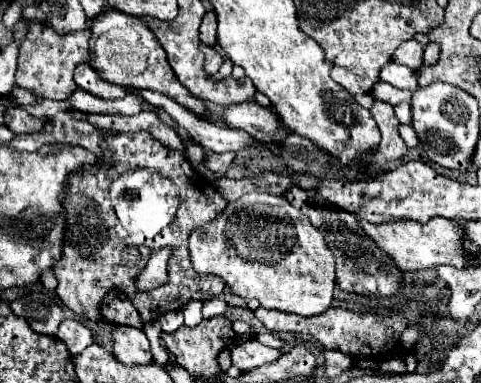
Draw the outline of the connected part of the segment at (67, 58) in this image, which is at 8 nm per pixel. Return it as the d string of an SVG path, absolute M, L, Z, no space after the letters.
M41 23L29 25L29 37L25 37L25 45L21 45L19 53L19 69L17 69L17 85L47 99L69 99L77 89L73 81L73 71L79 63L89 61L89 29L81 33L71 33L69 37L57 37L53 29Z

